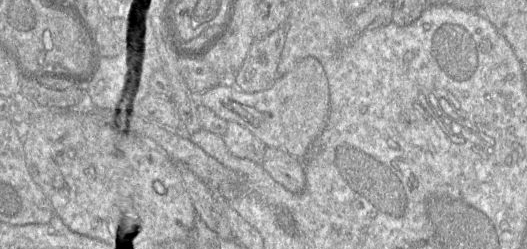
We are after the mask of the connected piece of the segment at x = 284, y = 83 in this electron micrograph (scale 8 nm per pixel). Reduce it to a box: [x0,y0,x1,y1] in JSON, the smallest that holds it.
[193,57,330,160]

